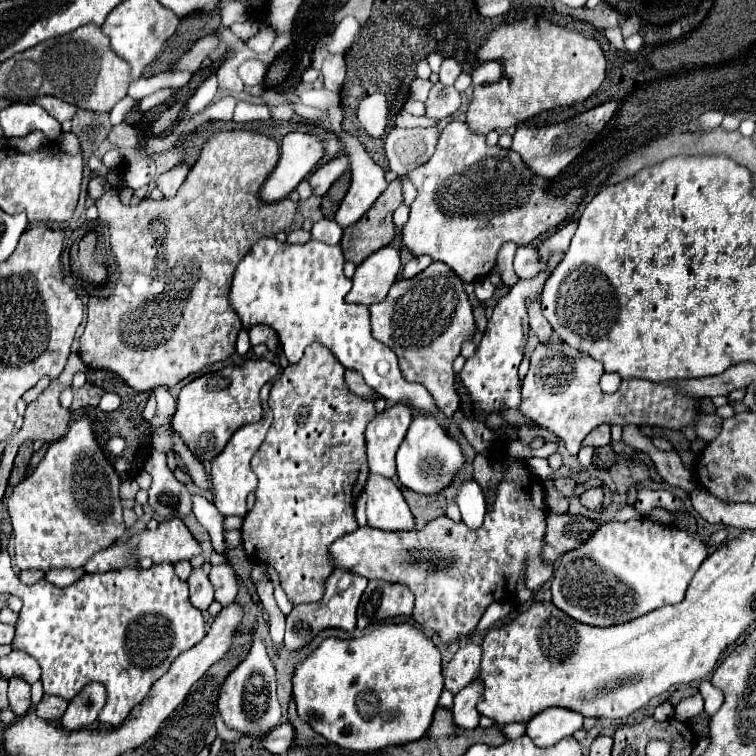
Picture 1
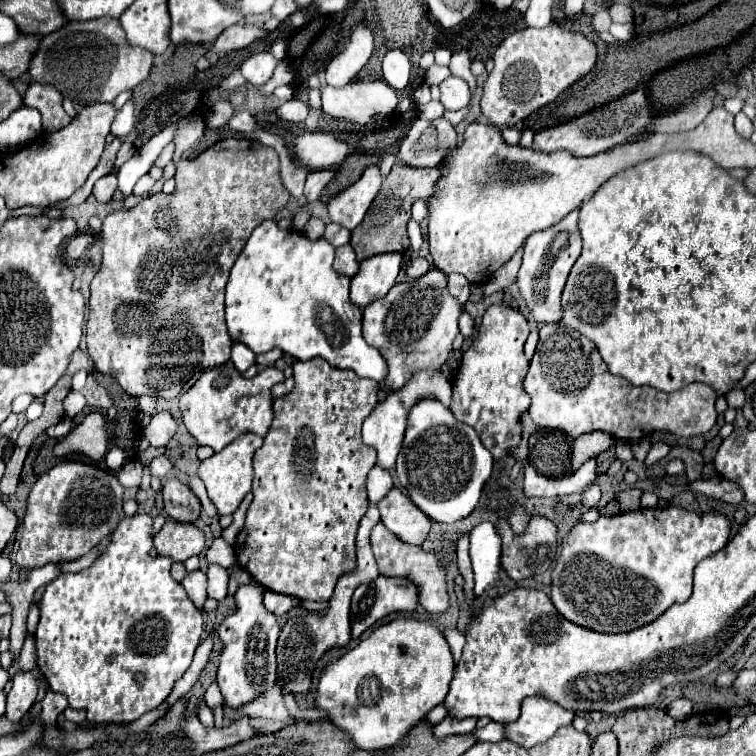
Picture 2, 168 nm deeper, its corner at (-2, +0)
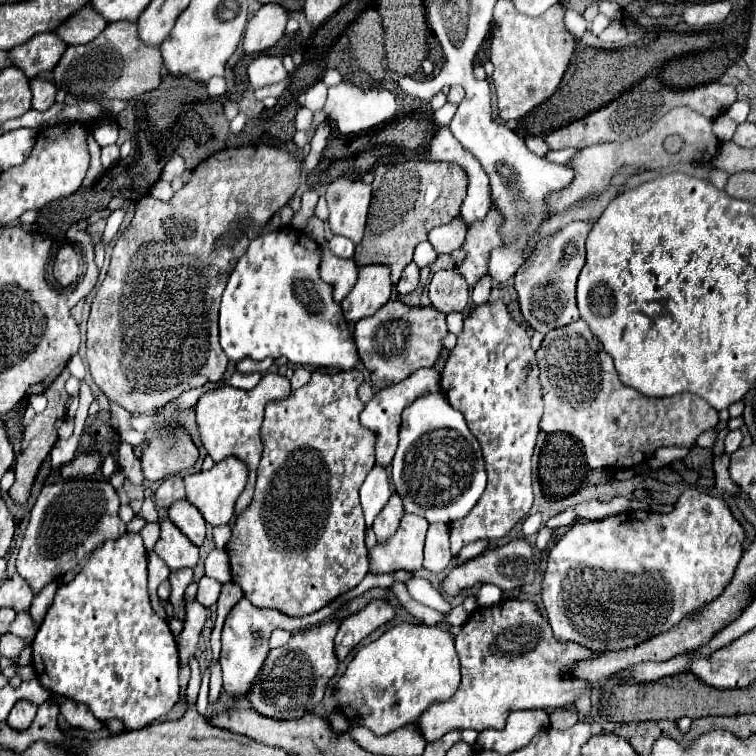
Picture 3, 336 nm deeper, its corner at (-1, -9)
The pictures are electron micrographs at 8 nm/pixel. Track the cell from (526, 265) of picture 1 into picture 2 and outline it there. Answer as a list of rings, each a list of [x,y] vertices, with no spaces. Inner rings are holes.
[[[578,209],[572,211],[568,217],[564,217],[560,223],[556,223],[554,227],[534,233],[526,239],[522,267],[518,271],[518,287],[538,323],[558,323],[562,315],[560,293],[564,289],[566,277],[574,261],[580,255],[580,249],[582,249],[582,241],[578,233]]]

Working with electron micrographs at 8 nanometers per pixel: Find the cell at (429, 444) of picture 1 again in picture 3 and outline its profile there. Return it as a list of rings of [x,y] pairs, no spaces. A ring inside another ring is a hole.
[[[441,391],[431,392],[427,396],[419,396],[419,400],[415,400],[411,406],[407,406],[403,410],[399,448],[395,452],[391,466],[393,466],[391,478],[397,488],[397,494],[403,498],[405,510],[411,514],[423,516],[427,522],[451,524],[453,520],[467,516],[487,484],[479,442],[475,440],[475,436],[471,432],[467,432],[463,414],[459,410],[451,408],[451,404]]]

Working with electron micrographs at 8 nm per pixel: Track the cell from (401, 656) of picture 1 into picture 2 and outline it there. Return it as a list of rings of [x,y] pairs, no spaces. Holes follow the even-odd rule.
[[[394,619],[376,627],[348,653],[326,663],[314,693],[314,709],[326,711],[328,721],[336,725],[352,745],[364,747],[364,751],[380,751],[400,743],[404,735],[408,735],[408,731],[412,731],[412,727],[416,727],[432,707],[444,701],[452,675],[452,653],[438,627],[416,619]]]

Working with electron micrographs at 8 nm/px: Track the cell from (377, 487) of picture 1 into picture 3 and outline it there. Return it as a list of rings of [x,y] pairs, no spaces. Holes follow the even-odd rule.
[[[405,514],[399,530],[387,542],[375,544],[375,548],[369,552],[369,572],[379,576],[391,570],[419,570],[423,564],[427,526],[429,524],[423,520],[423,516]]]

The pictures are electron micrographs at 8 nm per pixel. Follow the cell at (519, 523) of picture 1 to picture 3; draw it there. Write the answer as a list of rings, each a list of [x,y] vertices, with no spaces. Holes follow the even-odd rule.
[[[393,494],[389,498],[389,502],[385,504],[385,508],[379,512],[379,516],[373,522],[373,532],[377,534],[377,540],[379,542],[383,542],[383,540],[387,540],[389,536],[395,534],[404,512],[405,508],[403,508],[401,498],[397,494]]]

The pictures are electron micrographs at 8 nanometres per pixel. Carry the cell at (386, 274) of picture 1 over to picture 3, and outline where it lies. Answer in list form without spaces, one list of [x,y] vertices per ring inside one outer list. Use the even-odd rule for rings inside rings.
[[[375,264],[359,268],[357,284],[341,302],[345,320],[355,324],[359,318],[373,316],[373,312],[389,302],[391,288],[393,284],[389,280],[389,268]]]

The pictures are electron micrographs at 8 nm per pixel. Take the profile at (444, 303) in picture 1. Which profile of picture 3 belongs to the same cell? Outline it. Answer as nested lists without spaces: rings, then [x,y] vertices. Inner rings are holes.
[[[399,300],[387,302],[371,318],[359,320],[353,332],[359,358],[369,372],[369,380],[375,390],[397,384],[419,368],[431,368],[443,350],[445,336],[447,324],[443,312],[433,306],[413,308]]]

